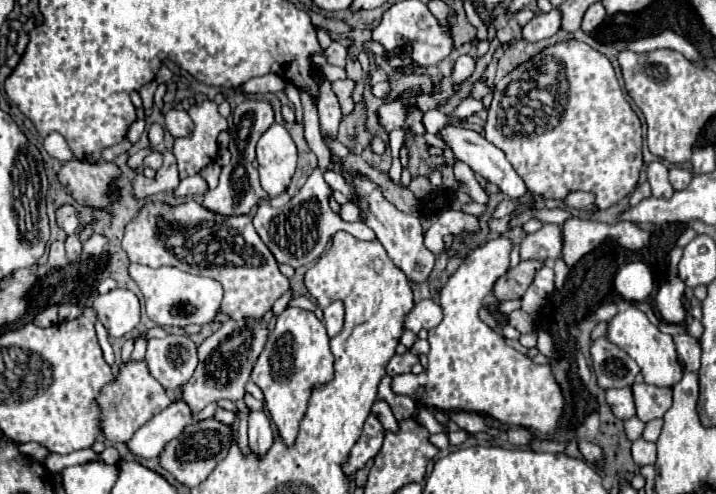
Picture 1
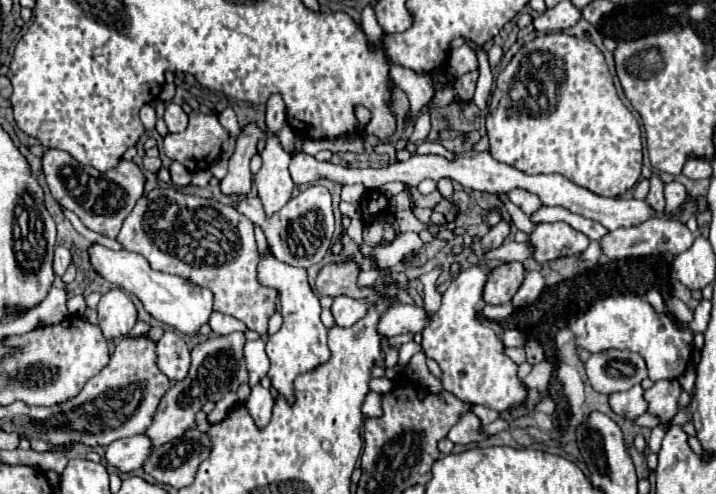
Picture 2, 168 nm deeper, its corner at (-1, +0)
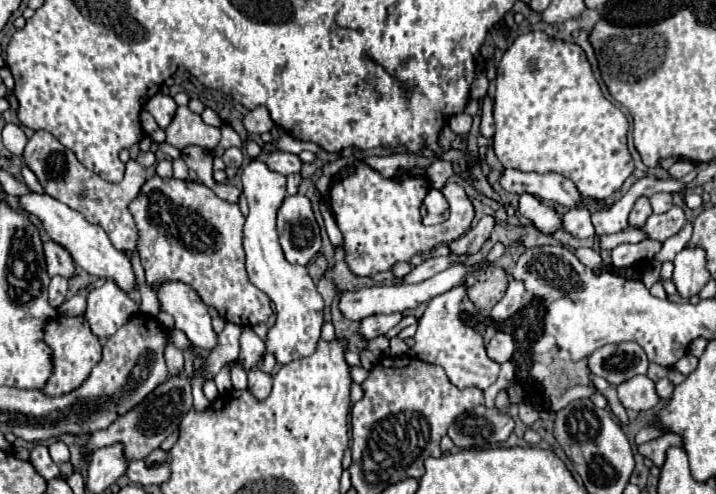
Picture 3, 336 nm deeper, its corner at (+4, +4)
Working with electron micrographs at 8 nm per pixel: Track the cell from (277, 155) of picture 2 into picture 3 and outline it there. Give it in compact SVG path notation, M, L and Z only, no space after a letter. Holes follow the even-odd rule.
M251 160L241 174L243 192L249 202L249 214L243 226L243 248L247 254L249 280L263 290L277 308L277 322L267 334L267 352L275 354L277 362L289 364L291 358L311 356L317 348L321 326L323 326L323 298L317 292L307 266L289 264L283 256L279 236L275 230L275 216L285 198L285 178L271 172L261 160Z

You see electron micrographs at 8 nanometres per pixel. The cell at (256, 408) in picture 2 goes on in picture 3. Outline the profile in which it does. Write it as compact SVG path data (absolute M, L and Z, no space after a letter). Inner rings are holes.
M253 366L249 370L249 390L255 394L255 398L263 400L271 394L271 374L263 372L261 366Z

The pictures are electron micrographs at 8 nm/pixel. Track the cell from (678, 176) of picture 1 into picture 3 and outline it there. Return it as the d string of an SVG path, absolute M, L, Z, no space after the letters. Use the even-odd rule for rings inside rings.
M665 192L653 194L653 196L649 198L649 202L651 202L651 208L653 208L655 214L663 214L663 212L667 212L667 210L673 206L673 204L671 204L671 194L665 194Z

